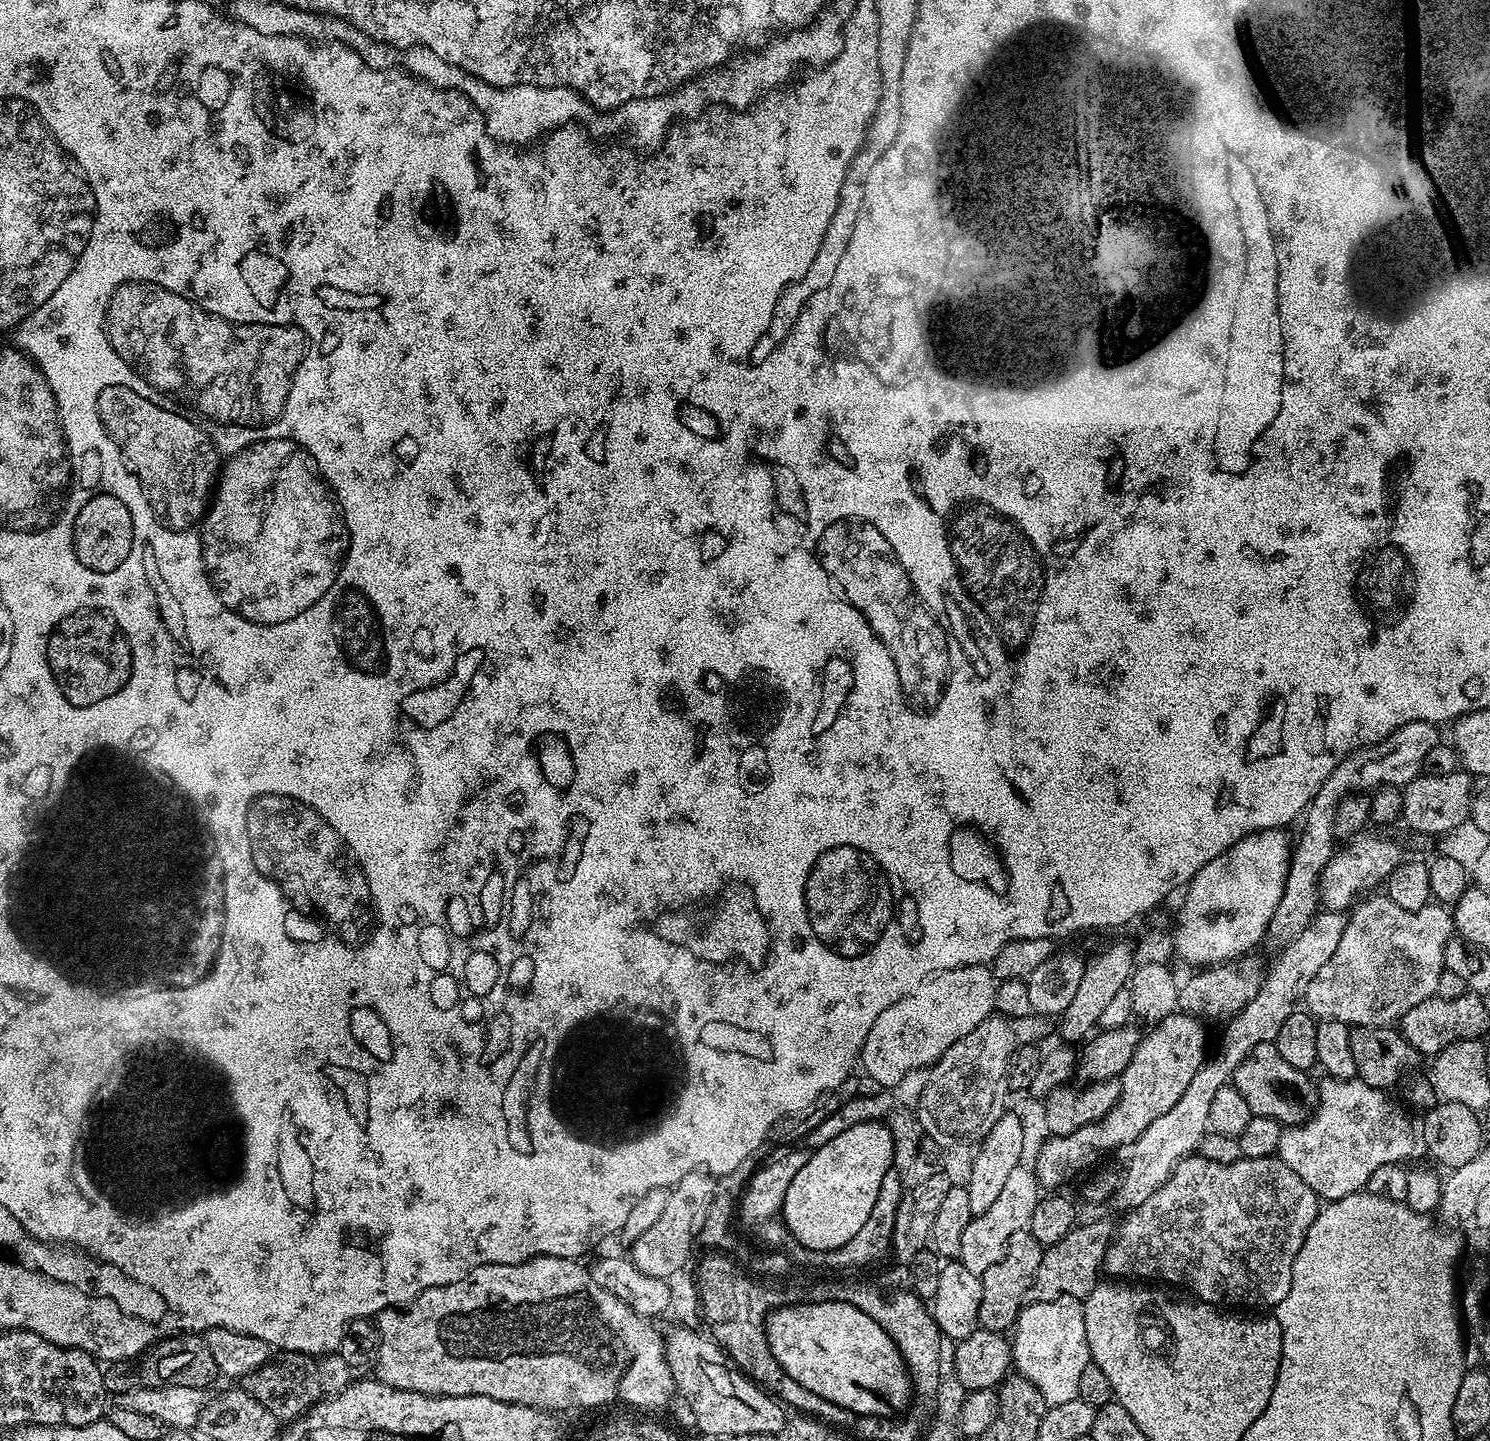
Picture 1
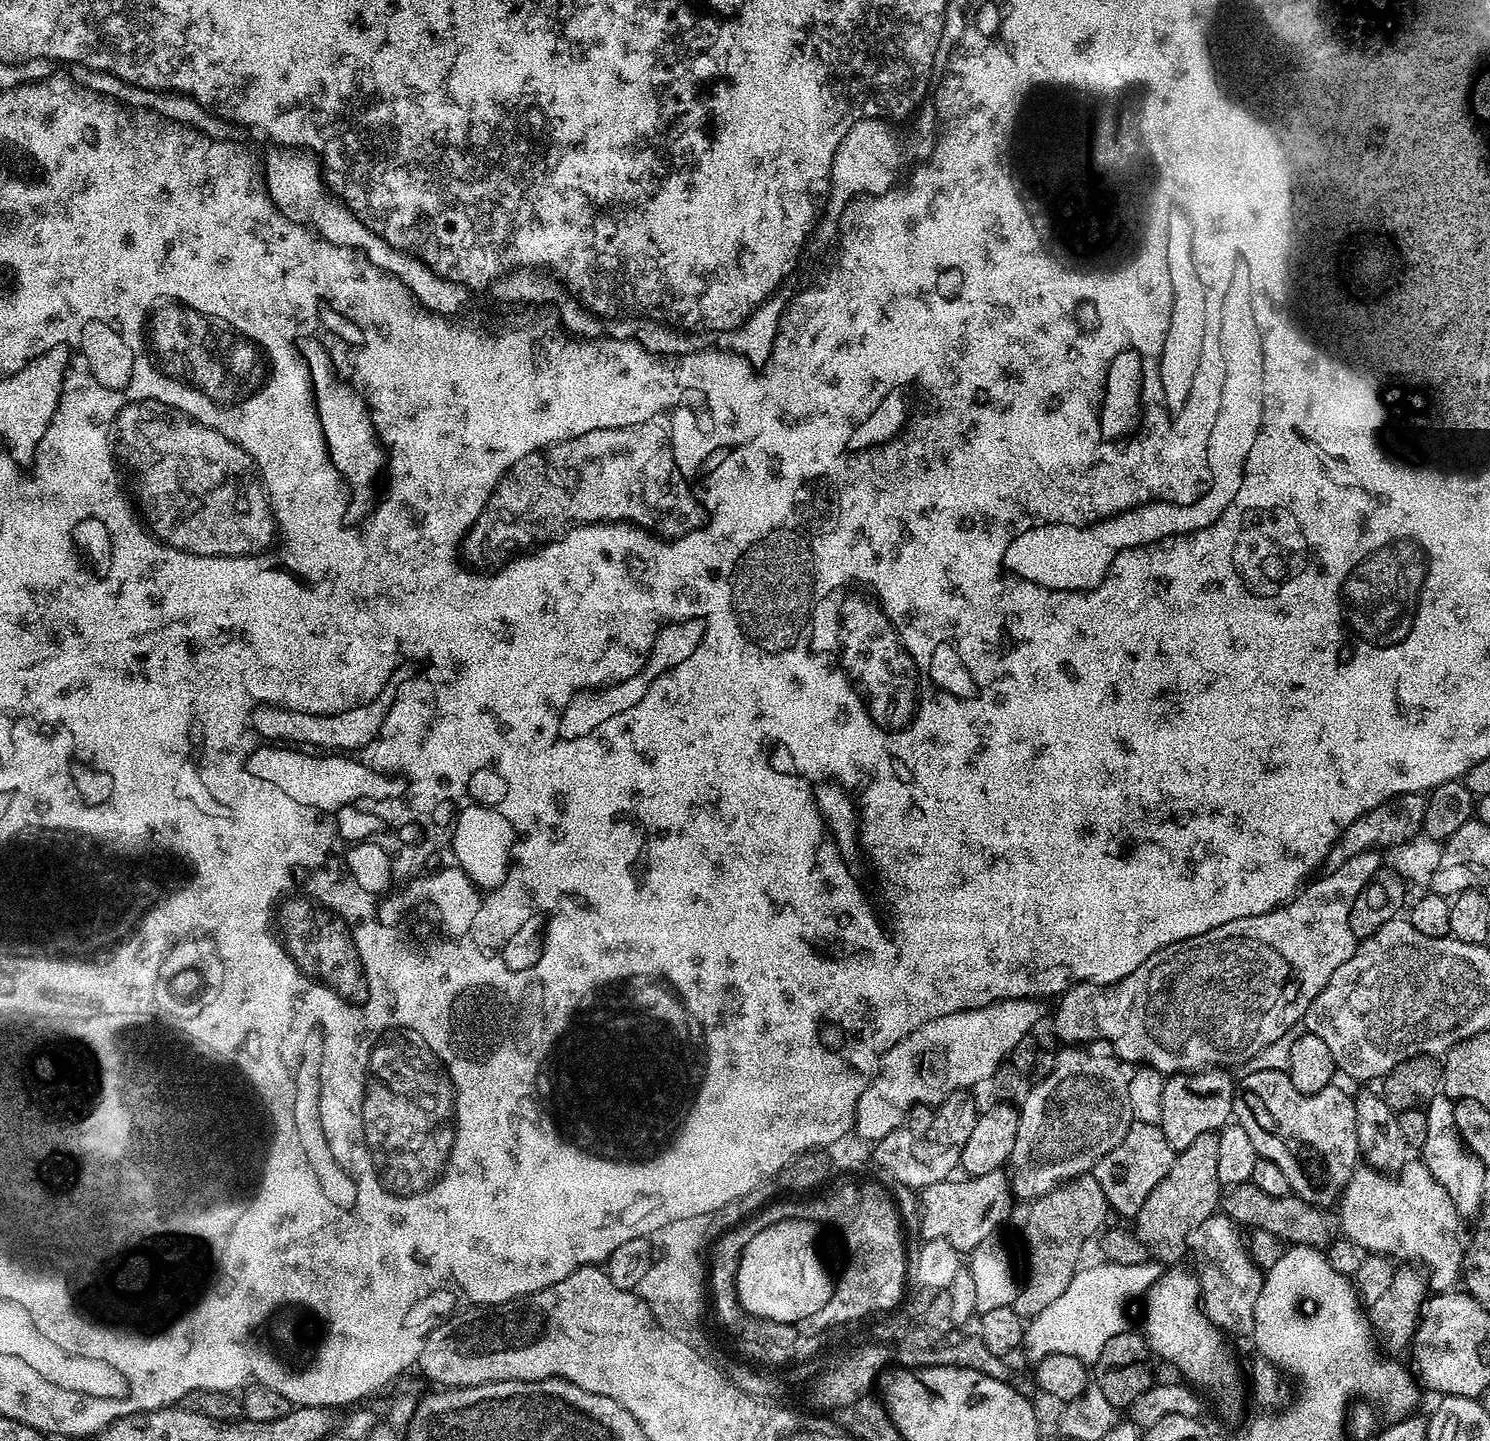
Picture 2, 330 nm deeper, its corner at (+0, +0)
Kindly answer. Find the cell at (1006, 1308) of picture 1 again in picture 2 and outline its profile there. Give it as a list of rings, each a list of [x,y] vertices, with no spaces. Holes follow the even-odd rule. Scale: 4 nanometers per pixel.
[[[1090,1174],[1066,1180],[1044,1196],[1031,1201],[1028,1221],[1024,1224],[1024,1244],[1028,1247],[1028,1277],[1023,1277],[1011,1309],[1021,1318],[1036,1316],[1054,1298],[1059,1298],[1062,1290],[1070,1286],[1070,1278],[1078,1270],[1076,1259],[1088,1239],[1095,1237],[1105,1227],[1104,1219],[1110,1216],[1102,1186]]]

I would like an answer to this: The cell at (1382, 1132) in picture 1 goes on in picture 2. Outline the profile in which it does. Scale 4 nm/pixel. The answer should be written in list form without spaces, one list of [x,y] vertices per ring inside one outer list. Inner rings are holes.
[[[1409,1159],[1399,1172],[1391,1176],[1367,1166],[1357,1167],[1338,1199],[1339,1227],[1347,1239],[1358,1242],[1369,1254],[1379,1254],[1396,1262],[1411,1262],[1422,1269],[1426,1284],[1433,1293],[1446,1292],[1461,1279],[1464,1267],[1465,1241],[1460,1241],[1462,1217],[1450,1194],[1430,1174],[1419,1159]]]

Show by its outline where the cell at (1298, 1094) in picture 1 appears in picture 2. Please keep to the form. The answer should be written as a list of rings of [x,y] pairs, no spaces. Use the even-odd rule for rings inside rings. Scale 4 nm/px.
[[[1258,1070],[1257,1073],[1243,1073],[1240,1078],[1233,1094],[1232,1115],[1235,1123],[1240,1124],[1242,1130],[1246,1130],[1250,1142],[1254,1142],[1257,1157],[1274,1162],[1274,1166],[1278,1166],[1278,1170],[1286,1174],[1295,1195],[1319,1208],[1331,1209],[1350,1182],[1361,1159],[1358,1126],[1354,1118],[1355,1099],[1351,1095],[1347,1096],[1337,1086],[1318,1090],[1318,1094],[1302,1094],[1294,1090],[1294,1082],[1290,1082],[1287,1071]]]

